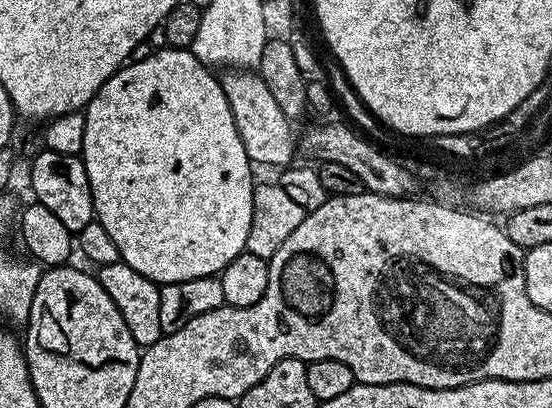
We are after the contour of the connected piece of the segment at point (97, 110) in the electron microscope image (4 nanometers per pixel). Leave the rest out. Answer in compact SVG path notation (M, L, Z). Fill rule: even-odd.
M161 46L150 56L142 60L126 63L113 77L91 98L86 108L85 129L83 130L83 146L79 153L87 170L87 182L91 186L93 214L96 223L111 234L115 246L119 246L120 263L131 266L131 270L139 270L148 280L158 284L174 284L187 282L191 278L217 276L239 253L245 251L247 230L251 230L251 214L253 213L253 180L254 165L247 158L247 150L243 150L243 142L239 138L239 130L235 130L235 118L231 114L231 106L227 106L227 98L221 89L221 81L212 76L210 65L204 64L199 57L188 48L172 48Z

